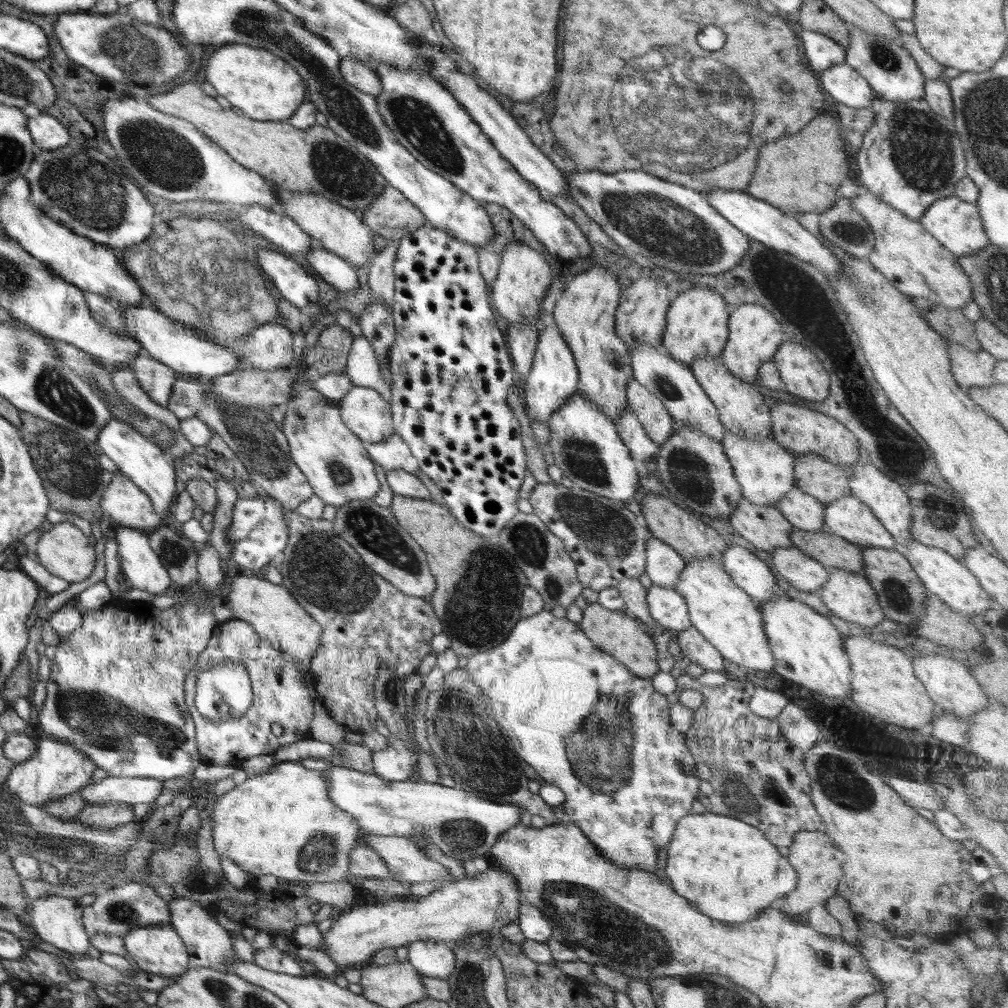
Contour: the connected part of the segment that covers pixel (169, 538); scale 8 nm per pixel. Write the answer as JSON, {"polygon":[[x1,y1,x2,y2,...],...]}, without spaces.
{"polygon":[[162,523,147,531,149,546,169,573,172,586,180,589,195,582,198,575,198,553,194,541,184,536,175,523]]}

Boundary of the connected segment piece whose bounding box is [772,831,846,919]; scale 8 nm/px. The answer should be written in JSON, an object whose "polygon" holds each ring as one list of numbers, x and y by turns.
{"polygon":[[801,831,797,833,789,846,788,862,797,872,796,888,784,898,774,901,772,908,778,908,789,918,798,919,802,912,808,912,817,906,824,906,828,898,837,894,840,878,840,866,846,862,846,856,834,846,830,837,822,831]]}

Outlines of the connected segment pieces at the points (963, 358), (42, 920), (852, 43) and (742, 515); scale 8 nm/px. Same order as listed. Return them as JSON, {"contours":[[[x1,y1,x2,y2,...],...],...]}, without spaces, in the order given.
{"contours":[[[948,342,948,356,954,380,964,392,967,388,992,386,994,365,999,361,984,350,970,351,957,343]],[[44,895,30,901,29,905,32,924,34,924,33,930,43,942,53,944,56,952,64,952,65,954,76,952,76,955,84,955,91,940,88,940,88,934,84,932,83,912,86,906,81,903,81,900,57,895]],[[849,24,849,45,845,49,845,64,856,70,873,88,875,95,886,102,912,102,924,98,926,80,913,56,893,40,868,33]],[[741,498,729,516,729,522,742,538,759,551,772,554,776,548,793,546,790,534,794,527,775,505,754,504]]]}

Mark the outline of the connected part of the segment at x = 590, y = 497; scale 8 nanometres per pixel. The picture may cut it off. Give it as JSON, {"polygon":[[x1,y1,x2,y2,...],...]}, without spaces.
{"polygon":[[538,483,529,496,533,513,566,547,576,564,578,583,597,593,620,585,622,579,640,579,645,573,644,545,649,537,646,525,624,504,604,501,584,489,567,489,564,485]]}

